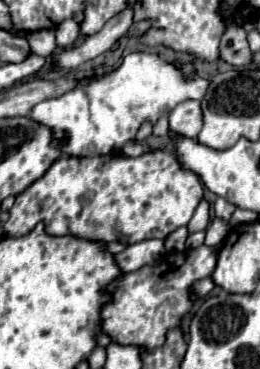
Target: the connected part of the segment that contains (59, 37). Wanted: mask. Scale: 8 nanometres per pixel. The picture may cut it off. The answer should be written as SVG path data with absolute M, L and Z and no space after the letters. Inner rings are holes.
M64 20L56 24L56 44L60 48L68 48L76 42L78 38L78 24L74 20Z

